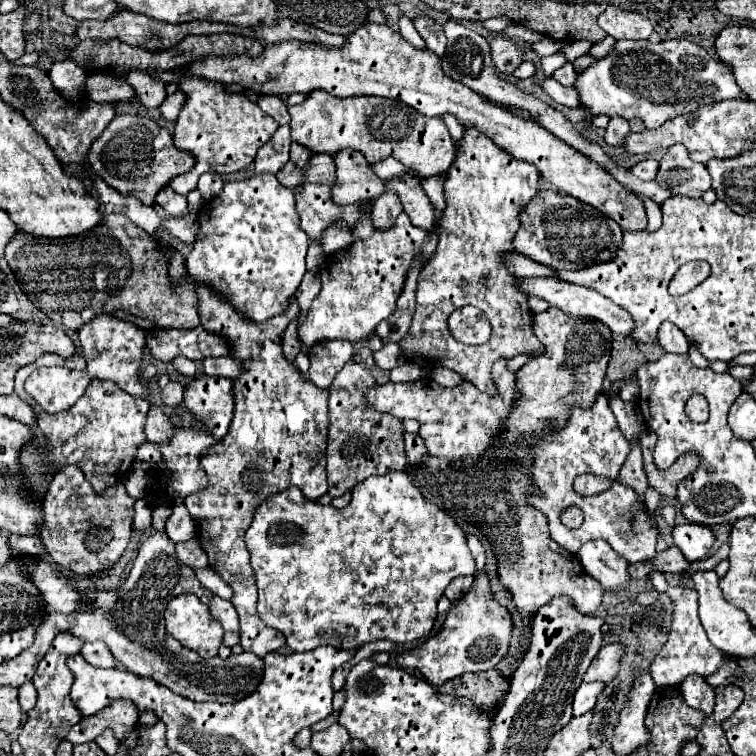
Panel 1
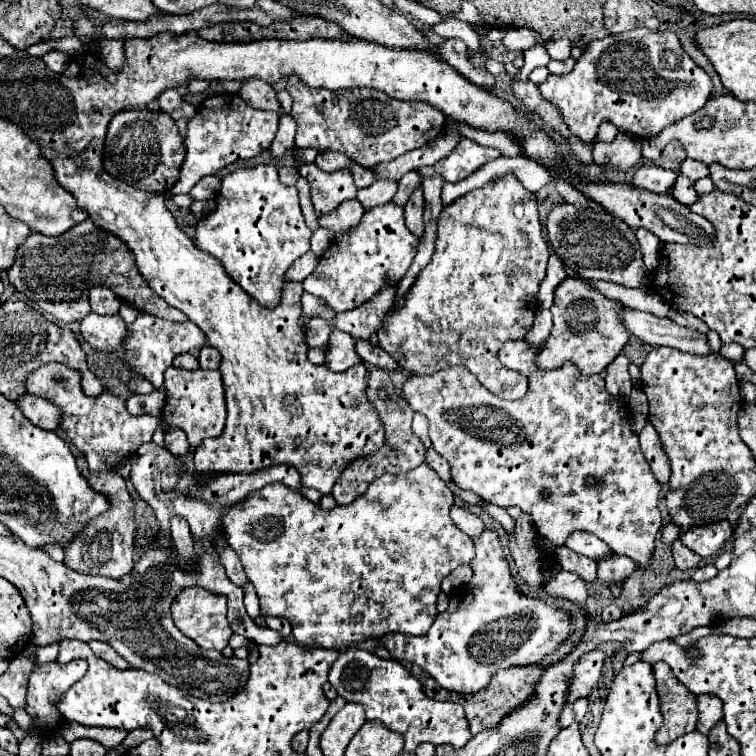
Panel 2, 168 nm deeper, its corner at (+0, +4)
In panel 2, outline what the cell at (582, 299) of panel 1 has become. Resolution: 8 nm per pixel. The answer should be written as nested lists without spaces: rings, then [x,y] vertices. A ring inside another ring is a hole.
[[[626,306],[620,308],[618,314],[626,330],[646,344],[670,346],[670,348],[678,348],[690,354],[710,354],[704,334],[682,328],[674,324],[670,318],[656,318],[648,312],[640,312]]]

